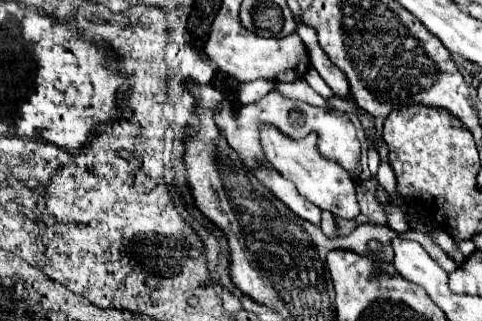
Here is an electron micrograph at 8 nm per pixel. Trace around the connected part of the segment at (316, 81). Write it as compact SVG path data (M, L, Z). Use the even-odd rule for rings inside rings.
M310 65L310 71L306 71L306 75L304 75L304 79L306 79L306 83L314 89L314 91L318 91L324 99L328 99L328 97L332 97L334 93L332 93L332 89L324 83L324 79L318 75L318 71Z

